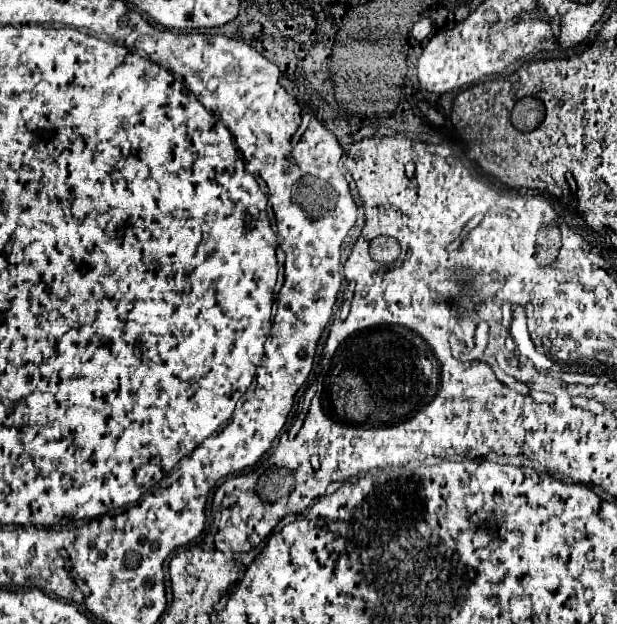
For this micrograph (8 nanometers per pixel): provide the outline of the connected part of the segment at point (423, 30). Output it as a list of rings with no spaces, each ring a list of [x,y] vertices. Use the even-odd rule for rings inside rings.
[[[424,18],[424,20],[418,20],[418,22],[412,26],[409,35],[413,41],[421,43],[432,34],[432,30],[434,30],[434,24],[432,24],[428,18]]]

